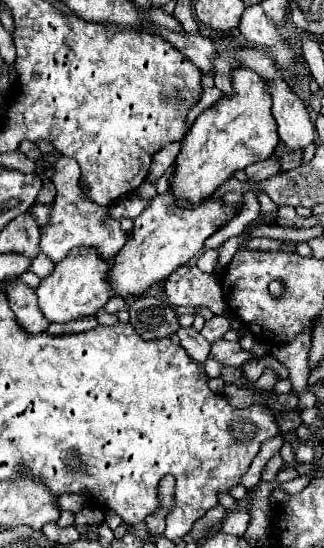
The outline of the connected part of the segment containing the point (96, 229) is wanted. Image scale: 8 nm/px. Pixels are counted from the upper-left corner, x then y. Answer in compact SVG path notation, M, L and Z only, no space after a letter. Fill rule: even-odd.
M60 156L60 160L56 162L56 174L52 178L58 196L52 204L48 222L40 228L40 252L52 258L54 262L60 262L72 248L92 246L100 250L102 258L110 260L126 244L126 232L120 228L118 220L108 216L108 206L98 206L96 202L92 202L82 194L78 178L80 178L78 162L74 162L74 158Z

